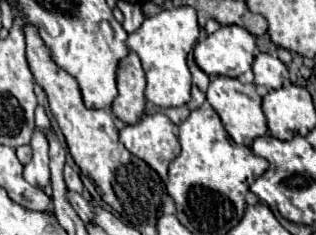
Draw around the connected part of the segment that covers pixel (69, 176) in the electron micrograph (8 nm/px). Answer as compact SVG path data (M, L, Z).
M66 163L64 165L64 181L66 181L66 187L68 189L72 189L72 191L76 191L76 193L82 193L84 191L84 185L82 185L82 181L80 181L80 175Z

